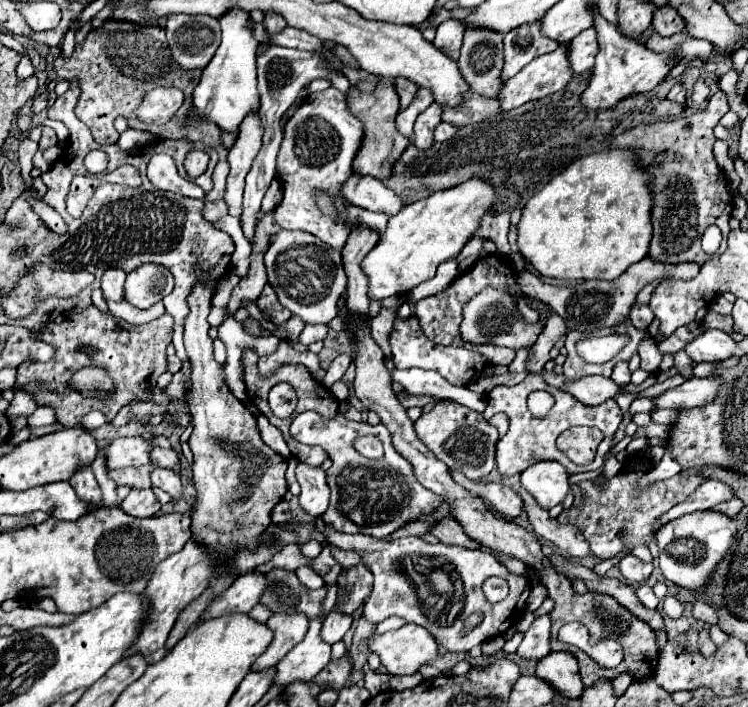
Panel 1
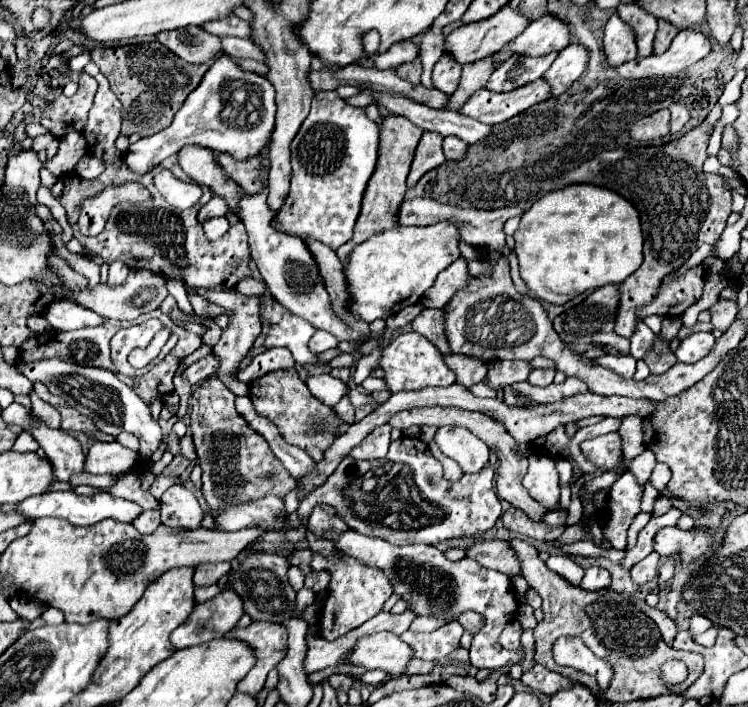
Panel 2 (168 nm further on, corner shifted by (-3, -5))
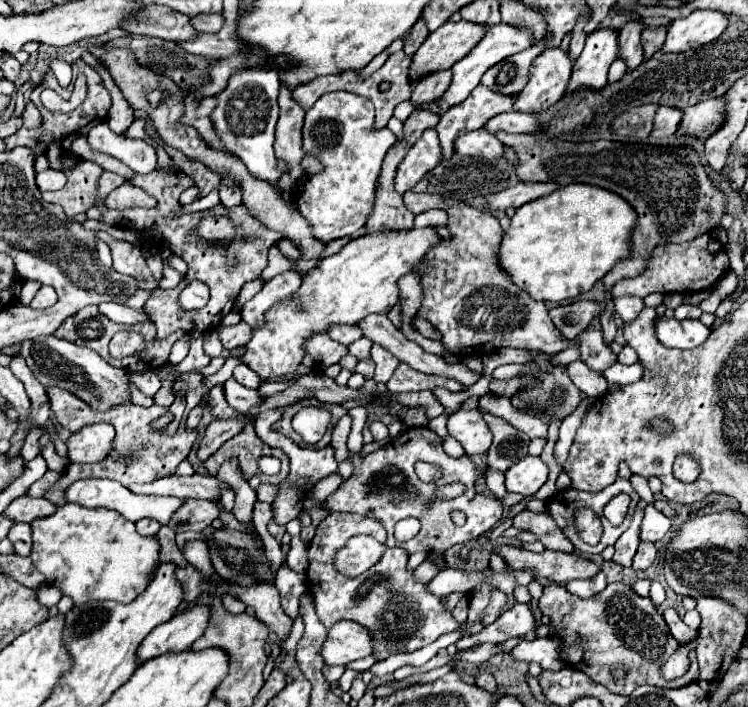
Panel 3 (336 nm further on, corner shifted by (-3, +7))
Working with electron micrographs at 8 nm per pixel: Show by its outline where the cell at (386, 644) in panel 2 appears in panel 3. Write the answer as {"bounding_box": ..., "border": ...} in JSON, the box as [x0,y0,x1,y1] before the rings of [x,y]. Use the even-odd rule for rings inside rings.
{"bounding_box":[322,620,372,664],"border":[[[340,620],[330,630],[322,644],[324,664],[350,664],[372,654],[372,642],[366,628],[356,622]]]}

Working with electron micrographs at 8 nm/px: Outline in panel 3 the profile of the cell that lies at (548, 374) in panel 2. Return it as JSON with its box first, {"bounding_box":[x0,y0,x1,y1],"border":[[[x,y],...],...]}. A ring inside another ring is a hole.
{"bounding_box":[554,344,580,364],"border":[[[572,344],[572,346],[568,346],[566,350],[562,350],[562,352],[558,352],[556,356],[554,356],[554,364],[570,364],[570,362],[574,362],[574,360],[578,360],[580,358],[580,350],[578,350],[578,344]]]}

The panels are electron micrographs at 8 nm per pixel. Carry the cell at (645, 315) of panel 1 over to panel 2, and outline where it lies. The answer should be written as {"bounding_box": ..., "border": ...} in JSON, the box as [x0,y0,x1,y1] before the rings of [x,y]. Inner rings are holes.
{"bounding_box":[560,104,732,338],"border":[[[716,104],[704,122],[686,132],[684,136],[664,144],[664,146],[640,146],[632,150],[616,148],[610,152],[600,152],[584,166],[574,168],[562,176],[560,184],[588,182],[606,186],[624,198],[628,198],[640,212],[642,234],[644,234],[644,262],[642,266],[628,276],[622,284],[620,312],[616,322],[616,332],[624,338],[632,336],[642,318],[636,316],[636,310],[648,306],[666,274],[680,268],[698,246],[714,246],[720,240],[726,220],[732,212],[732,196],[722,184],[720,174],[704,172],[704,160],[708,158],[708,140],[722,116],[720,104]]]}

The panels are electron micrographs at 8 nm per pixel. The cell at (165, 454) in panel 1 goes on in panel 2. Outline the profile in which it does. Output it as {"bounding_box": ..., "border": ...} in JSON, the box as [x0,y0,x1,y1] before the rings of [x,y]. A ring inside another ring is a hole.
{"bounding_box":[22,360,162,462],"border":[[[42,360],[36,364],[26,364],[22,372],[32,382],[38,382],[38,380],[44,382],[52,394],[64,398],[66,404],[76,408],[80,414],[90,416],[104,434],[118,436],[122,430],[136,434],[140,440],[138,452],[144,462],[148,462],[152,454],[158,450],[158,446],[162,444],[162,428],[158,422],[152,420],[150,408],[132,392],[132,388],[120,382],[114,372],[106,368],[78,366],[78,364],[62,362],[62,360]]]}

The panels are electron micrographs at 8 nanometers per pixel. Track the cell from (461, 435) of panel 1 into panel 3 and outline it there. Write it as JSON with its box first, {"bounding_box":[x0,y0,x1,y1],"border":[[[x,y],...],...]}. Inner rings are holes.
{"bounding_box":[448,410,492,454],"border":[[[458,410],[452,414],[448,432],[462,444],[466,454],[486,454],[492,444],[492,432],[480,410]]]}

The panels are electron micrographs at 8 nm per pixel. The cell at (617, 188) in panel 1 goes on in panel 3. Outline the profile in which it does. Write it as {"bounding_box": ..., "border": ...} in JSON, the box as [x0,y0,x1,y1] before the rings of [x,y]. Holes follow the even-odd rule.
{"bounding_box":[498,184,636,302],"border":[[[570,184],[570,186],[562,186],[560,190],[552,192],[552,196],[544,196],[540,200],[534,200],[534,202],[528,202],[524,206],[520,206],[516,210],[516,214],[512,216],[510,220],[510,228],[502,234],[502,242],[500,242],[500,248],[498,248],[498,266],[512,278],[512,282],[524,292],[530,294],[530,298],[534,300],[542,300],[542,302],[560,302],[560,300],[566,300],[566,298],[574,298],[582,292],[588,292],[596,280],[602,280],[606,272],[610,272],[610,268],[628,256],[630,252],[630,234],[632,234],[632,226],[636,224],[636,214],[628,208],[626,200],[620,200],[620,196],[616,196],[614,192],[604,192],[604,188],[592,188],[590,184]]]}

